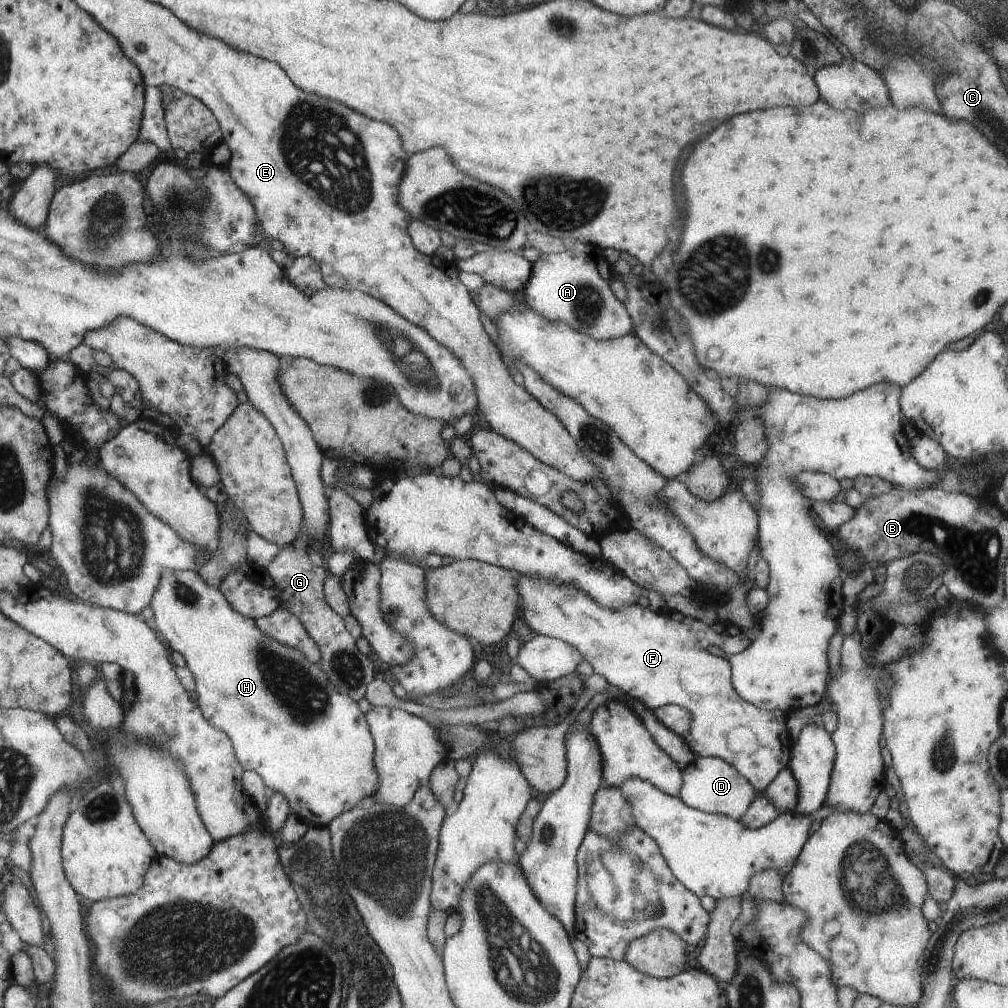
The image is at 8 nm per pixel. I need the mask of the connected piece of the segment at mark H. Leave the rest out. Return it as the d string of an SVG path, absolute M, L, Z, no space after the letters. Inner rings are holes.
M166 569L161 572L159 585L154 591L151 609L153 618L151 623L154 629L160 634L168 648L178 651L185 658L188 670L192 672L195 680L195 691L197 705L204 715L204 718L218 730L228 735L232 741L235 757L245 771L254 771L262 777L263 783L270 792L280 793L287 798L291 812L300 820L306 821L309 826L327 827L339 814L352 810L358 806L364 798L374 796L379 787L379 774L374 766L375 744L371 735L365 714L360 711L358 703L349 696L341 695L328 681L326 673L321 669L320 664L308 661L299 651L289 649L283 644L272 640L269 636L262 634L256 626L255 620L242 616L236 612L227 598L220 592L218 587L214 588L205 584L203 578L194 571L173 571Z

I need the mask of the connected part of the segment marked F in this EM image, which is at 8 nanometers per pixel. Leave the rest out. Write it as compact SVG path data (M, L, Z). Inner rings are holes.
M510 571L510 574L517 580L518 583L518 592L520 598L520 610L524 613L524 620L526 620L527 624L537 632L538 635L544 635L547 637L554 637L556 639L562 640L566 642L566 644L570 644L572 648L576 649L577 652L582 654L583 660L586 660L590 666L594 669L594 673L599 674L604 677L606 681L608 681L608 685L615 686L622 693L626 692L632 698L636 698L645 704L647 708L652 710L656 710L658 707L663 707L664 704L672 704L674 703L684 710L688 710L692 720L690 721L690 726L688 730L683 734L683 739L685 743L690 747L690 750L697 756L703 757L716 757L729 762L750 784L754 787L754 790L758 794L764 794L766 788L771 782L774 782L778 773L788 767L789 760L791 759L791 747L792 740L789 736L789 732L786 728L787 723L787 713L782 710L772 710L771 712L767 712L764 710L760 710L756 706L750 704L746 700L743 700L735 691L734 688L730 684L730 675L731 675L731 667L730 667L730 658L736 656L736 654L740 654L740 652L746 651L746 648L751 644L751 633L745 633L741 631L738 627L733 624L712 624L708 625L701 620L696 620L692 618L688 618L688 616L683 616L677 611L672 610L662 610L658 612L653 612L650 608L643 608L639 604L636 606L626 606L624 610L620 610L620 612L614 612L614 610L606 610L606 608L602 608L602 606L598 606L598 602L594 602L594 598L590 598L590 596L586 596L582 590L576 590L572 584L556 584L556 582L548 583L547 581L543 581L538 577L523 577L521 574L517 574L514 571ZM744 725L748 726L754 734L756 734L758 739L758 748L754 750L753 754L747 754L744 752L732 752L730 748L728 748L728 733L734 728L738 728L738 726Z

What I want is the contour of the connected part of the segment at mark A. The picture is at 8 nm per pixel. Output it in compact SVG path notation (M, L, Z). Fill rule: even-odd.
M578 242L570 243L568 249L562 253L541 254L540 258L531 265L532 274L520 296L525 305L551 323L561 321L575 332L587 335L598 341L618 339L633 333L633 323L626 311L625 304L614 296L611 290L611 280L604 278L598 270L596 255L591 253L590 245Z

